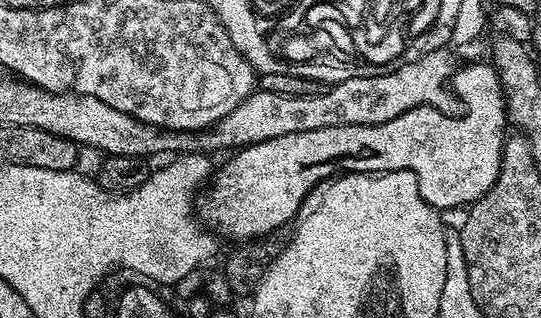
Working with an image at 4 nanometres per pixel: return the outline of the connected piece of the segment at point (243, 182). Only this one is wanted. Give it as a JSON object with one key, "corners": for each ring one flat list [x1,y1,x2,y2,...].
{"corners":[[491,62,457,66,450,87,457,96,462,97,463,110,464,107,468,110,464,116,443,115,433,107,415,107,378,125,342,125,330,129,310,129,306,133,286,133,270,141,239,148,233,154,236,156,221,171,219,168,213,174,203,192,203,222,213,232,236,239,232,241,257,239,279,227,288,227,299,213,302,201,320,183,331,180,337,173,353,171,413,171,418,177,418,189,431,207,467,208,482,198,492,188,494,181,498,181,498,169,502,165,502,149,506,138,504,127,509,126,509,121,502,85]]}

